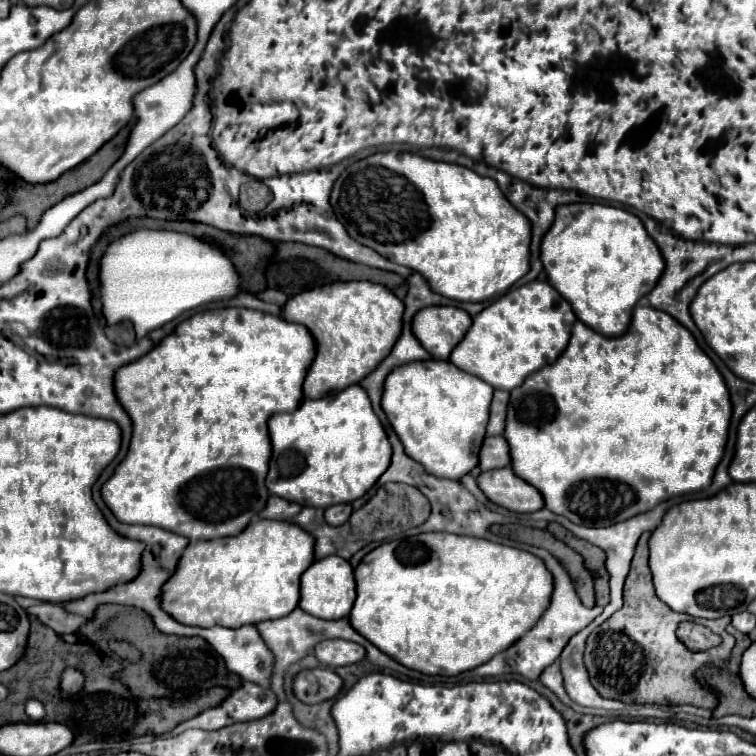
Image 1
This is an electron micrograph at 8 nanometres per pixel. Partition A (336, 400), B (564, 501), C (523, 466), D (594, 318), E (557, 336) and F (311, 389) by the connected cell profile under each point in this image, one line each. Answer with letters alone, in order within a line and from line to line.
A
B C
D
E
F

